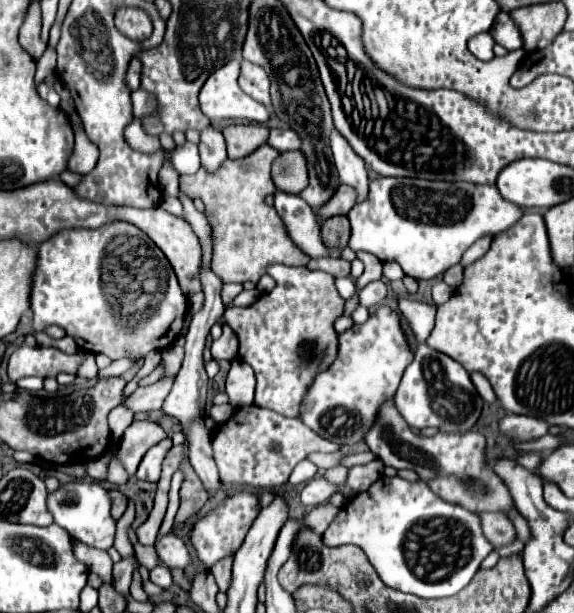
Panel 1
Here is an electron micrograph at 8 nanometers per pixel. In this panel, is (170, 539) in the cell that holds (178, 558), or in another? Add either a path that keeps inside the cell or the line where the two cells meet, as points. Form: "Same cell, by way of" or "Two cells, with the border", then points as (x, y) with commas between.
Same cell, by way of (172, 549)

